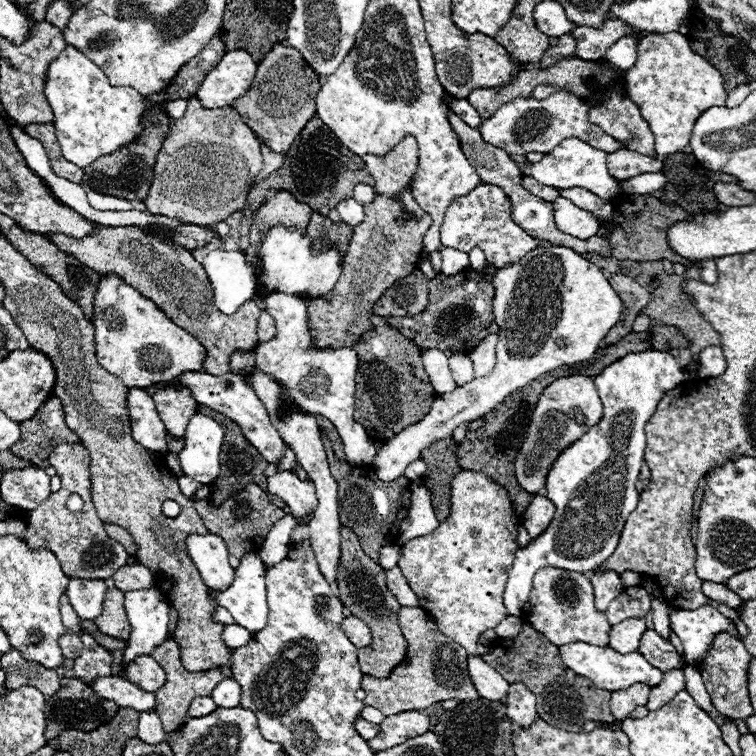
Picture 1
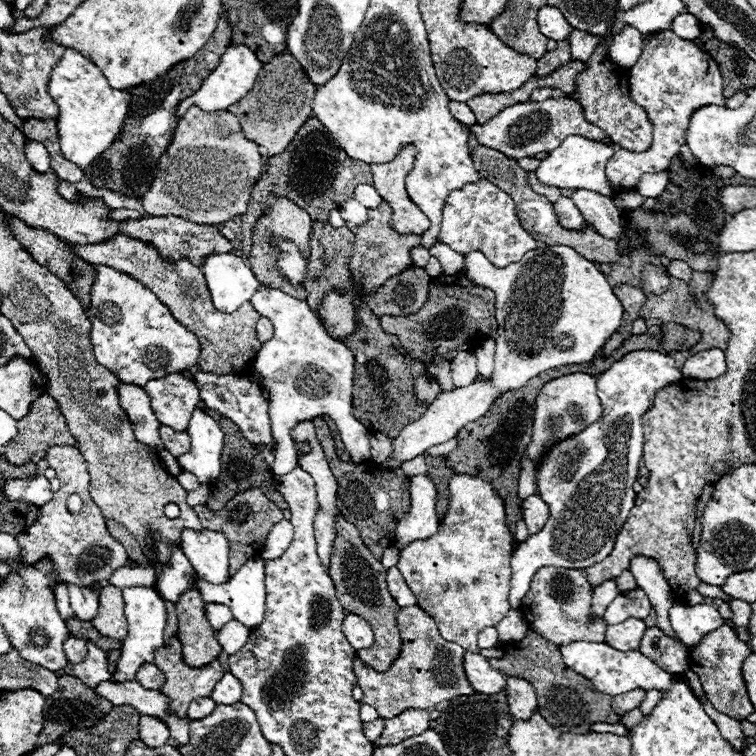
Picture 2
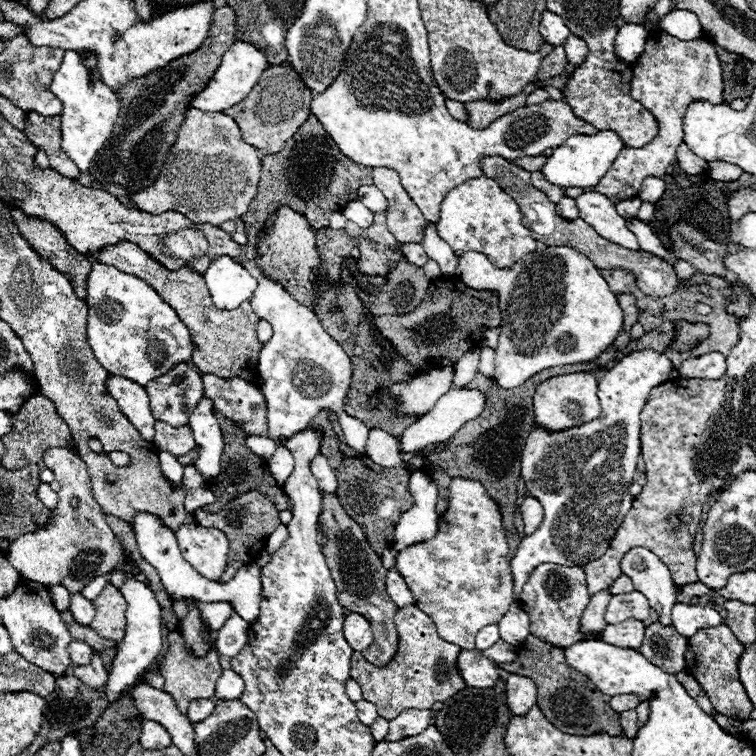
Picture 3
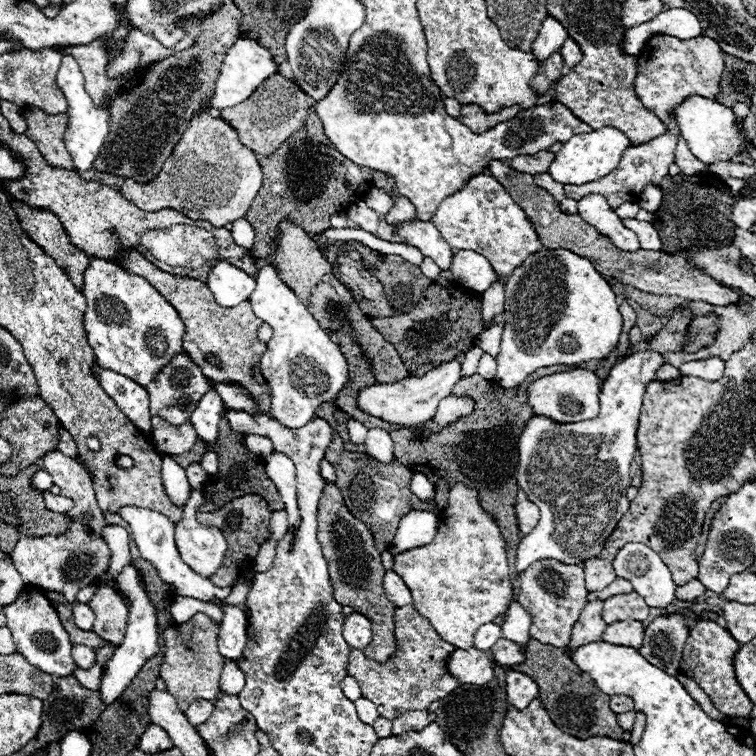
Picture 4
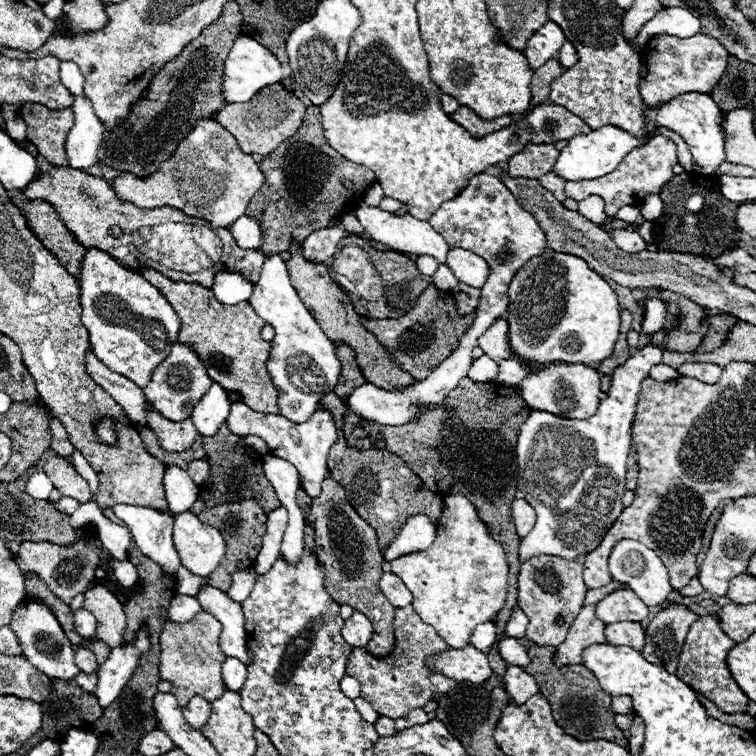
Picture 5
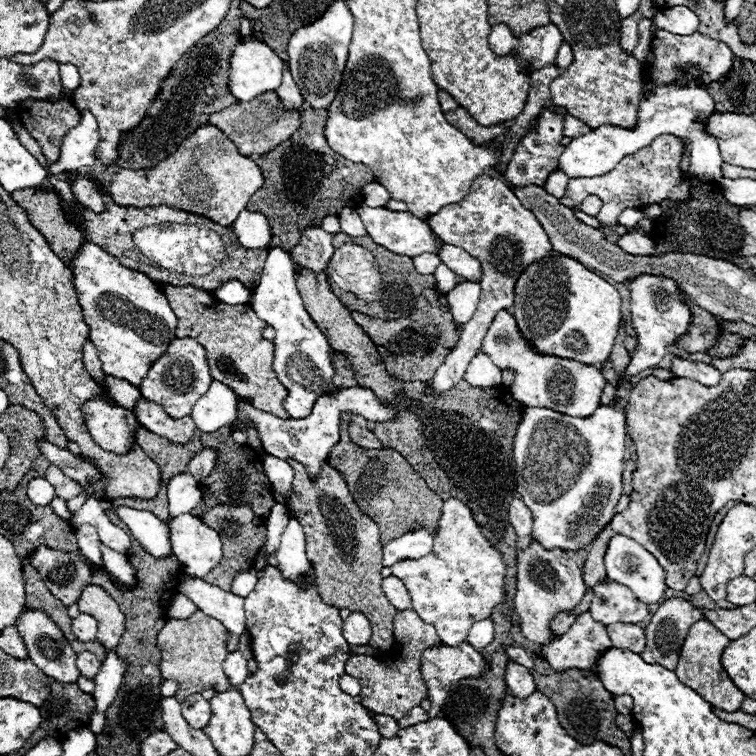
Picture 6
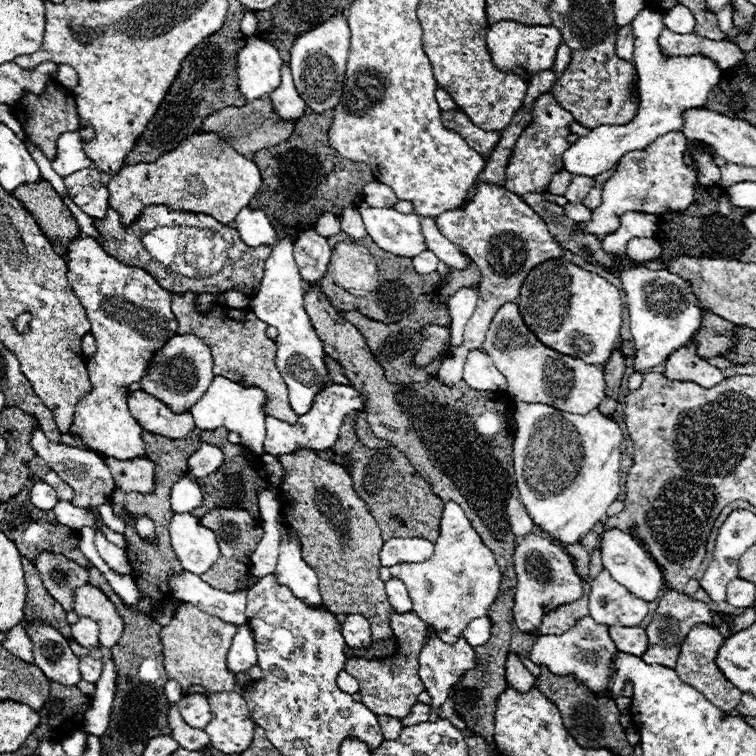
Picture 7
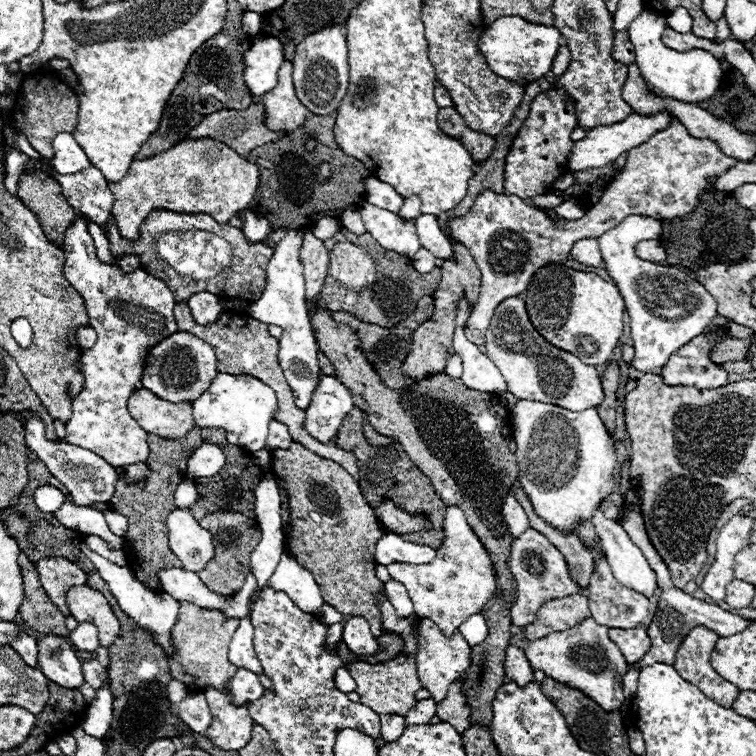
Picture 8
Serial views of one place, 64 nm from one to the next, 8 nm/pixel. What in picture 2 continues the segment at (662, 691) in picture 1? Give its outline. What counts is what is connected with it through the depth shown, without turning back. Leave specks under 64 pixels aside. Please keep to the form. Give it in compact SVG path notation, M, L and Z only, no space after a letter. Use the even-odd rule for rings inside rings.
M650 690L646 694L646 702L642 702L642 708L640 708L644 712L644 716L648 716L658 706L660 700L662 700L662 692L660 690Z

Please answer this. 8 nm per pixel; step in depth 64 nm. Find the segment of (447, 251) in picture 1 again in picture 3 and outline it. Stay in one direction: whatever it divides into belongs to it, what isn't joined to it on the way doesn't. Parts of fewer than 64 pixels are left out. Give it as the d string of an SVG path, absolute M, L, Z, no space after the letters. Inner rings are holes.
M428 226L426 232L424 232L424 242L420 242L428 254L428 258L436 260L438 266L442 268L442 274L444 276L450 276L456 272L456 266L458 266L458 256L456 252L438 238L438 232L434 226Z

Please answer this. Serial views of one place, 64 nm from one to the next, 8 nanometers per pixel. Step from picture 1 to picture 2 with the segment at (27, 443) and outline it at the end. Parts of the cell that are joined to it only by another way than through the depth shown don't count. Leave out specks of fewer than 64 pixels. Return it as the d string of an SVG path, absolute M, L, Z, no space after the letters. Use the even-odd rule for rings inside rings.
M42 394L42 398L38 398L34 402L34 406L30 408L30 414L22 420L18 420L18 438L14 438L14 442L6 444L2 448L2 452L6 454L6 458L10 458L12 464L26 464L26 462L34 462L38 464L40 460L44 460L46 452L50 446L72 446L76 444L76 438L70 434L62 412L58 410L58 402L48 396Z

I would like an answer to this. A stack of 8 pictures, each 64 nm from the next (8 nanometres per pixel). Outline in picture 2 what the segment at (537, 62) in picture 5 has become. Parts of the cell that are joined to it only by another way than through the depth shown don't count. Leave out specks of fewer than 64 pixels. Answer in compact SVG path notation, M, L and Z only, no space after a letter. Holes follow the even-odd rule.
M542 6L538 10L538 24L542 34L546 34L546 38L560 42L562 38L568 38L572 26L566 22L564 14L556 8L556 6Z

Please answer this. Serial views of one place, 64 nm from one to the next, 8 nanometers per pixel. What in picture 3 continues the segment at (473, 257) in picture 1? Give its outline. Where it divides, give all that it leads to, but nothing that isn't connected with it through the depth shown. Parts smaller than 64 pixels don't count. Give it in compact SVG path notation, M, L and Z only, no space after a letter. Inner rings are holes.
M546 246L526 254L510 268L496 268L480 252L458 256L456 274L476 290L494 290L500 298L500 336L494 380L500 388L518 388L540 370L596 360L622 330L622 308L598 268L568 246ZM452 388L448 394L444 394L442 398L438 398L438 402L434 404L434 408L424 414L422 418L418 418L414 424L410 424L398 442L398 448L402 452L418 452L428 444L436 444L436 442L446 442L456 430L460 430L468 420L478 418L478 414L482 414L486 404L486 396L480 390L466 390L466 388Z

